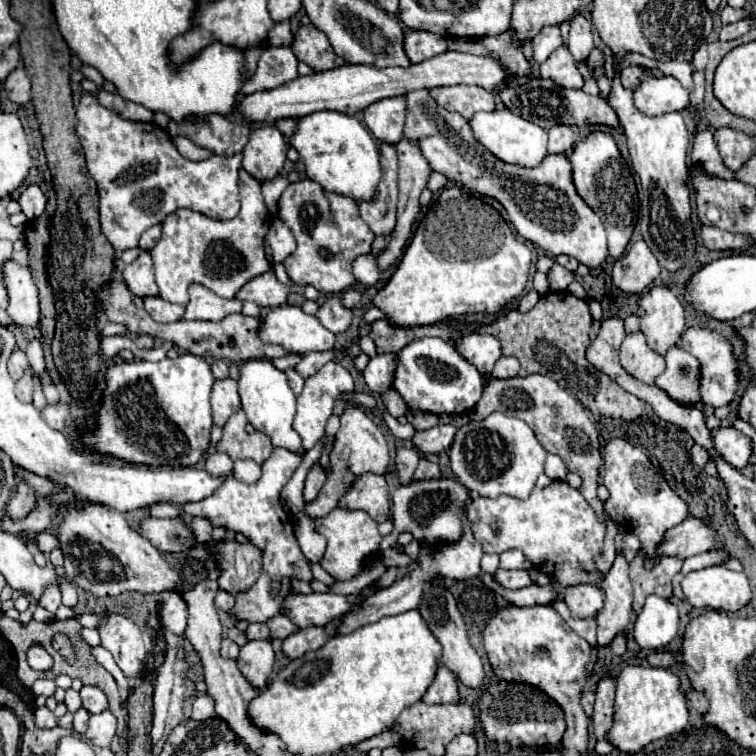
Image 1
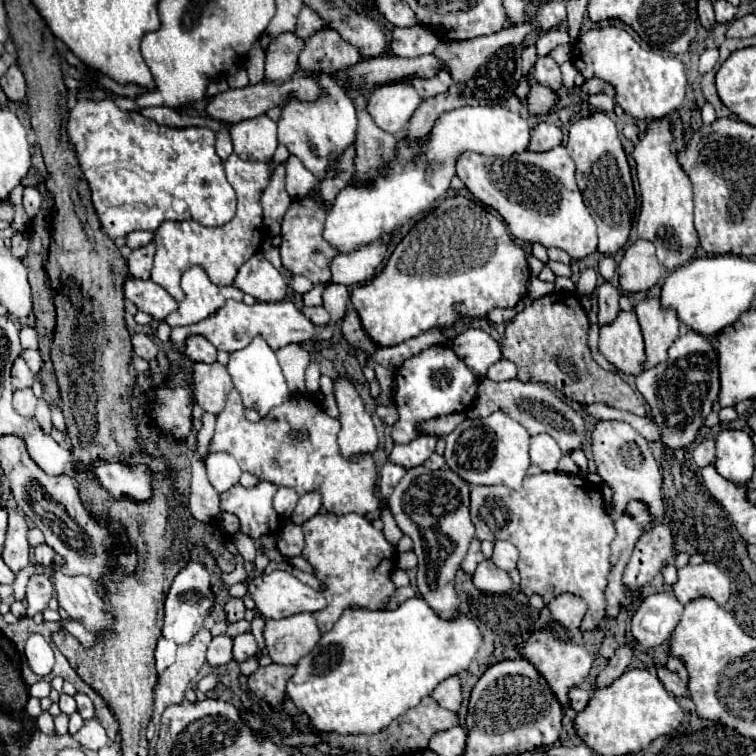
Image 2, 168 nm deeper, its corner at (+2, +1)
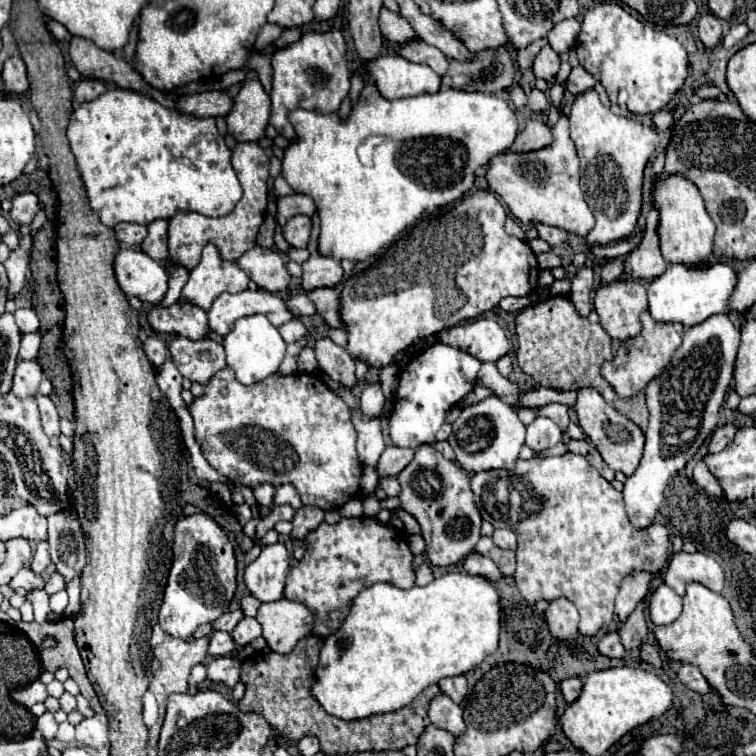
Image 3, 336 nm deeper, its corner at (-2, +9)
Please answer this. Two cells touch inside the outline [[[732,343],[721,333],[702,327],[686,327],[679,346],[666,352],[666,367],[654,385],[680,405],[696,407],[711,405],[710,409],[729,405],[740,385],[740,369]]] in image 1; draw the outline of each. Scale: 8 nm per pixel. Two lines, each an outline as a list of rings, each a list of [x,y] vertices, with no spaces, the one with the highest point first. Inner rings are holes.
[[[686,327],[680,339],[679,346],[699,359],[701,363],[700,393],[701,405],[711,405],[710,409],[729,405],[735,398],[740,385],[740,369],[732,343],[721,333],[702,327]]]
[[[675,346],[666,352],[665,363],[664,372],[654,380],[654,385],[680,405],[700,406],[701,363],[699,359],[684,351],[682,347]]]

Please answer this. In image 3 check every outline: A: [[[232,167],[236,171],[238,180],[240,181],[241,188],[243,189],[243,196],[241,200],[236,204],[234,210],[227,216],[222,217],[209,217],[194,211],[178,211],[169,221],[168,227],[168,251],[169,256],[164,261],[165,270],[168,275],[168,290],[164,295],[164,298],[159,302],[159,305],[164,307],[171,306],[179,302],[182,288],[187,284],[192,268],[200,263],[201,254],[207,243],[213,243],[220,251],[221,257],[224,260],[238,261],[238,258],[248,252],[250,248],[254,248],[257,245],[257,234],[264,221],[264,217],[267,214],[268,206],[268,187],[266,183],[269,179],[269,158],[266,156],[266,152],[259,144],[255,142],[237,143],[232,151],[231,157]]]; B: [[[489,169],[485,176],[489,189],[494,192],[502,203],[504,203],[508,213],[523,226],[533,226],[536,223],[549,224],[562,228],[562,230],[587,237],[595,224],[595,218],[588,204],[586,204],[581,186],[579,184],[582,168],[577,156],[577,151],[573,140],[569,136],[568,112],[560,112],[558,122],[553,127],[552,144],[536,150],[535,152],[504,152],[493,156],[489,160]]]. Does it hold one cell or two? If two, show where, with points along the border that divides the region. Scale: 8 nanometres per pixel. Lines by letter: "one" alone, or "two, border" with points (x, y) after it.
A: two, border (164, 263), (177, 260), (189, 270)
B: one

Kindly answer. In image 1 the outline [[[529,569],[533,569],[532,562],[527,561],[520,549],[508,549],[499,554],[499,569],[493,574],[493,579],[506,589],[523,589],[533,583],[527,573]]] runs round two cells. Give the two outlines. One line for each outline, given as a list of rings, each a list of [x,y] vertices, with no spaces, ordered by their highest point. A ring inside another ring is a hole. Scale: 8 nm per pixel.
[[[508,549],[508,551],[499,554],[499,569],[528,572],[529,569],[533,569],[533,565],[532,562],[527,561],[520,549]]]
[[[498,569],[493,574],[493,579],[497,581],[501,587],[510,590],[523,589],[527,585],[532,585],[530,574],[523,570],[504,570]]]

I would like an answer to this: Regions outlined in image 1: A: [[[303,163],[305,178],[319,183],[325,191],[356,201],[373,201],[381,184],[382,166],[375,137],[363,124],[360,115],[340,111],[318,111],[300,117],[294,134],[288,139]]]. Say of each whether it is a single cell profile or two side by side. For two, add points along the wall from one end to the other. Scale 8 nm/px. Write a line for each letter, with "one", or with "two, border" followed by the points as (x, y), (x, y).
A: one

